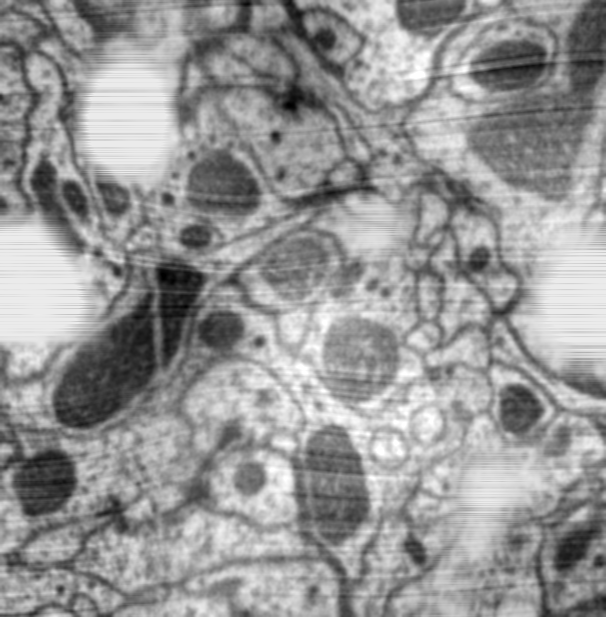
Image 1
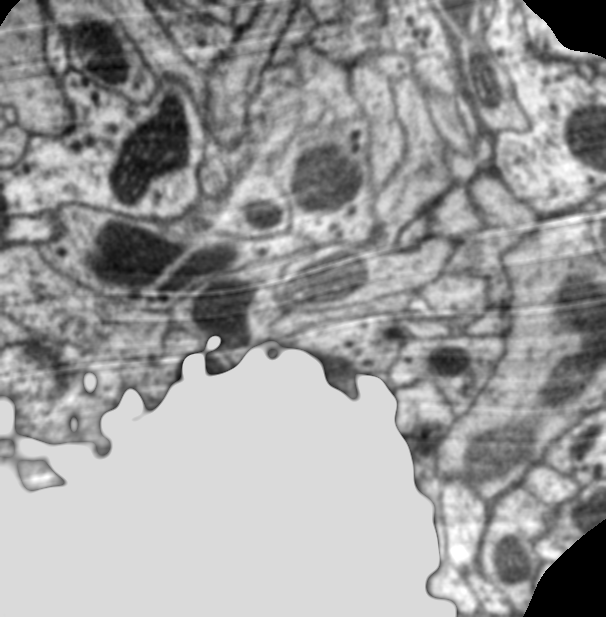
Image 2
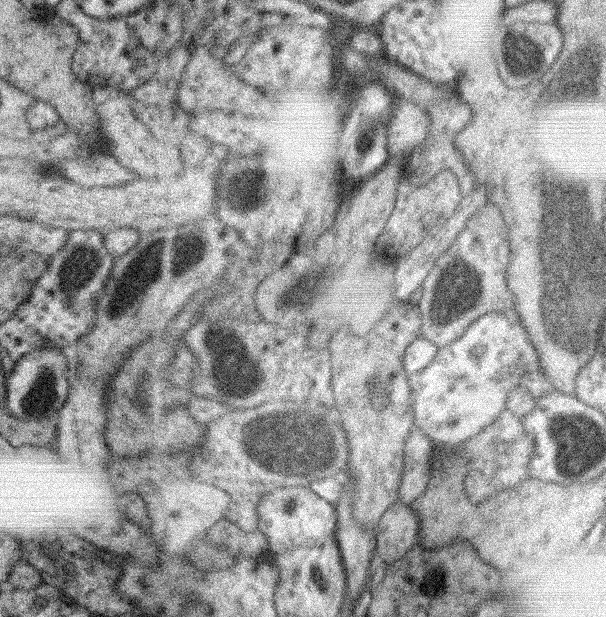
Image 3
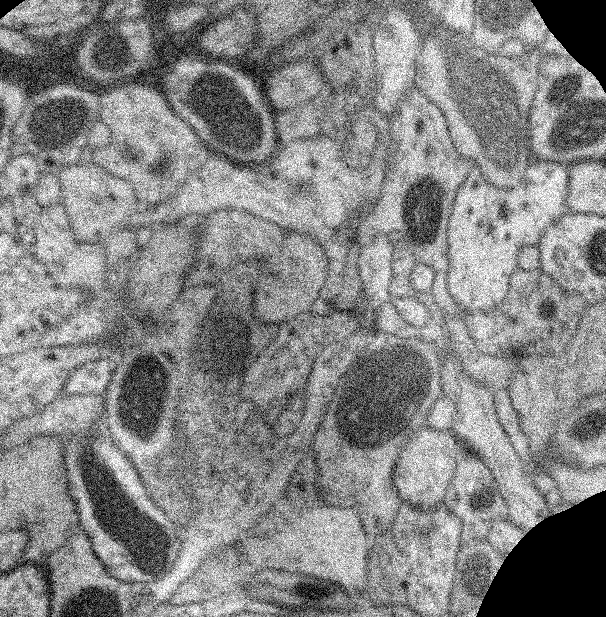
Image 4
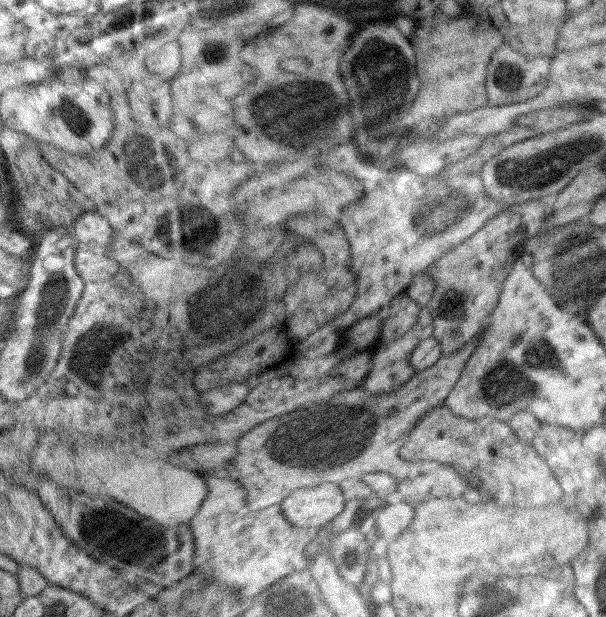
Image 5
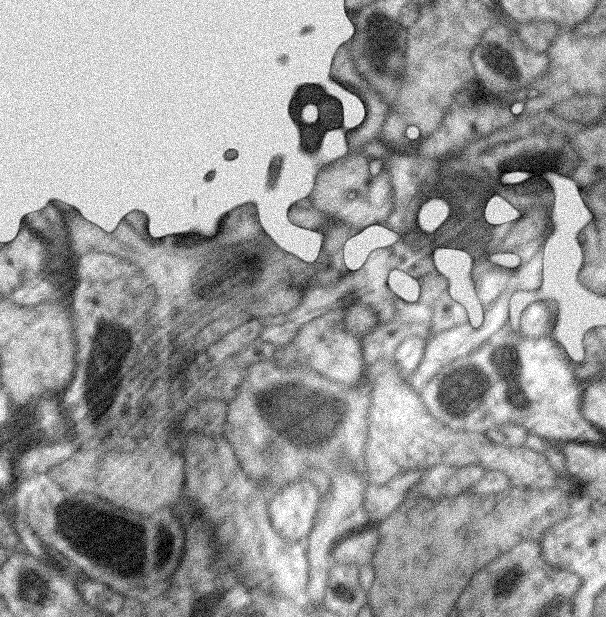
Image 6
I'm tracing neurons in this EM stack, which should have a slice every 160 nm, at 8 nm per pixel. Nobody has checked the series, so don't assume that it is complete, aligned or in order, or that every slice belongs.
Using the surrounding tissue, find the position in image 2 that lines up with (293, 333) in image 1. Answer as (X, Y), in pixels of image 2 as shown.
(265, 328)

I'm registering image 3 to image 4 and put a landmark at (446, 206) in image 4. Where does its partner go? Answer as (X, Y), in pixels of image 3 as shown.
(484, 316)

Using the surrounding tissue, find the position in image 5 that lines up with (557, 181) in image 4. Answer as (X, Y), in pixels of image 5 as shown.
(585, 362)

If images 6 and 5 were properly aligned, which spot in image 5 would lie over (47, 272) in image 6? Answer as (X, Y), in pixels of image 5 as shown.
(45, 272)

